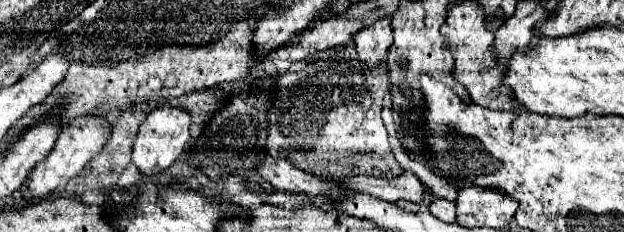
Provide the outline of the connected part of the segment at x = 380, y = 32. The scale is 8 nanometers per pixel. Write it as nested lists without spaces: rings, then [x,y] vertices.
[[[382,18],[366,30],[362,30],[360,34],[356,34],[354,44],[360,62],[364,62],[370,70],[376,70],[382,64],[388,48],[392,46],[390,18]]]

